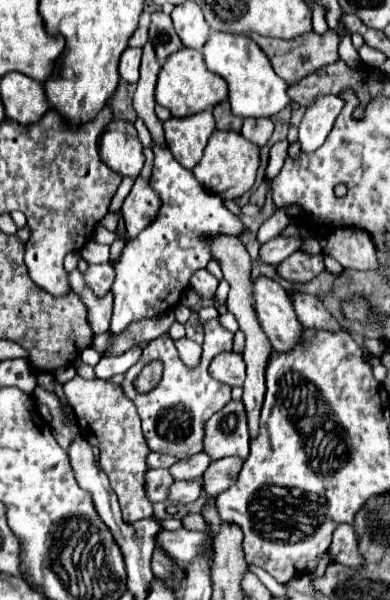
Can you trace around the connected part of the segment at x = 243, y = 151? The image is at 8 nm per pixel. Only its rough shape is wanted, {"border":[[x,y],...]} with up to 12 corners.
{"border":[[215,131],[193,167],[221,199],[255,183],[259,147],[235,131]]}

